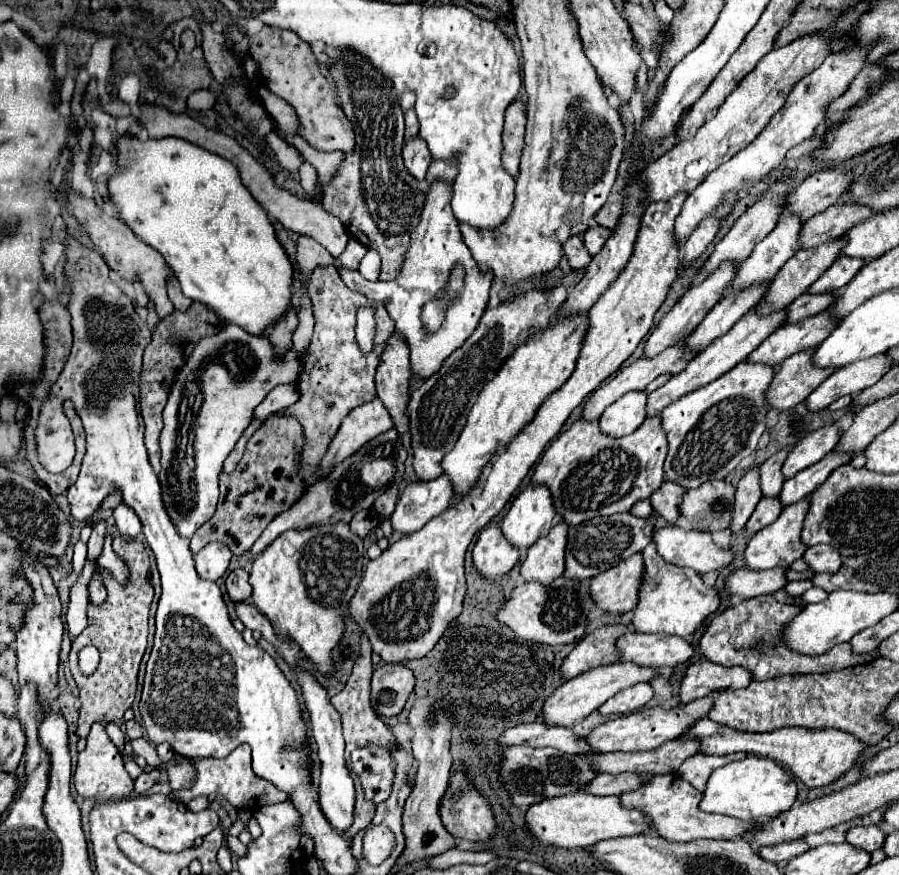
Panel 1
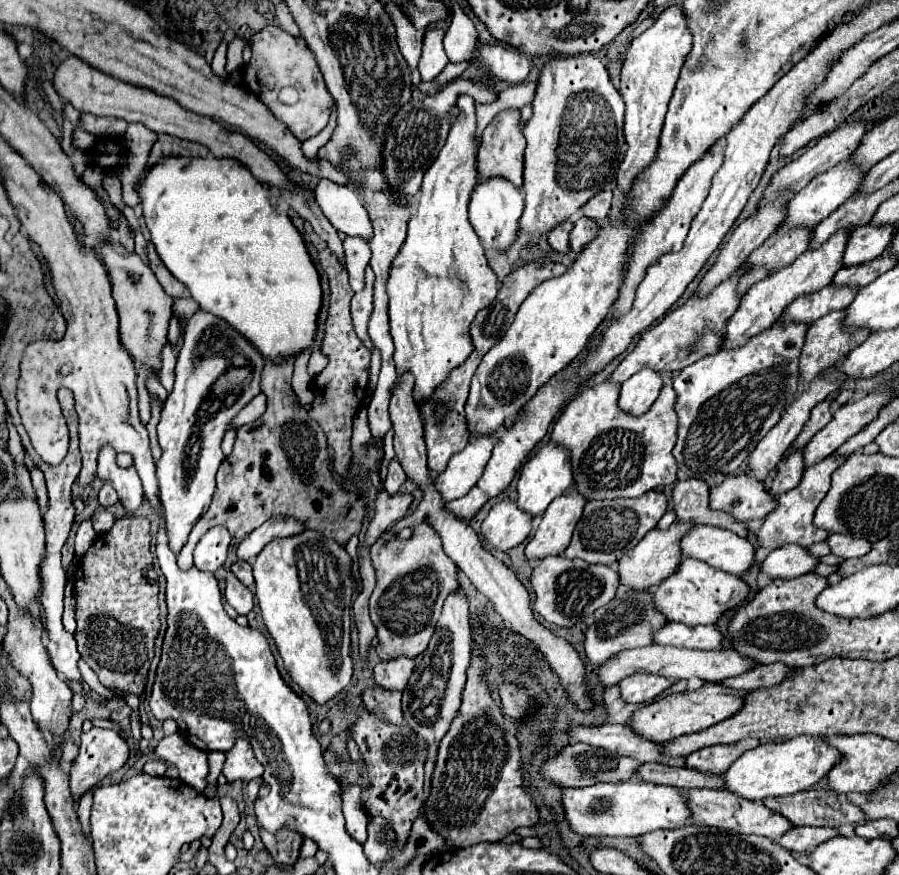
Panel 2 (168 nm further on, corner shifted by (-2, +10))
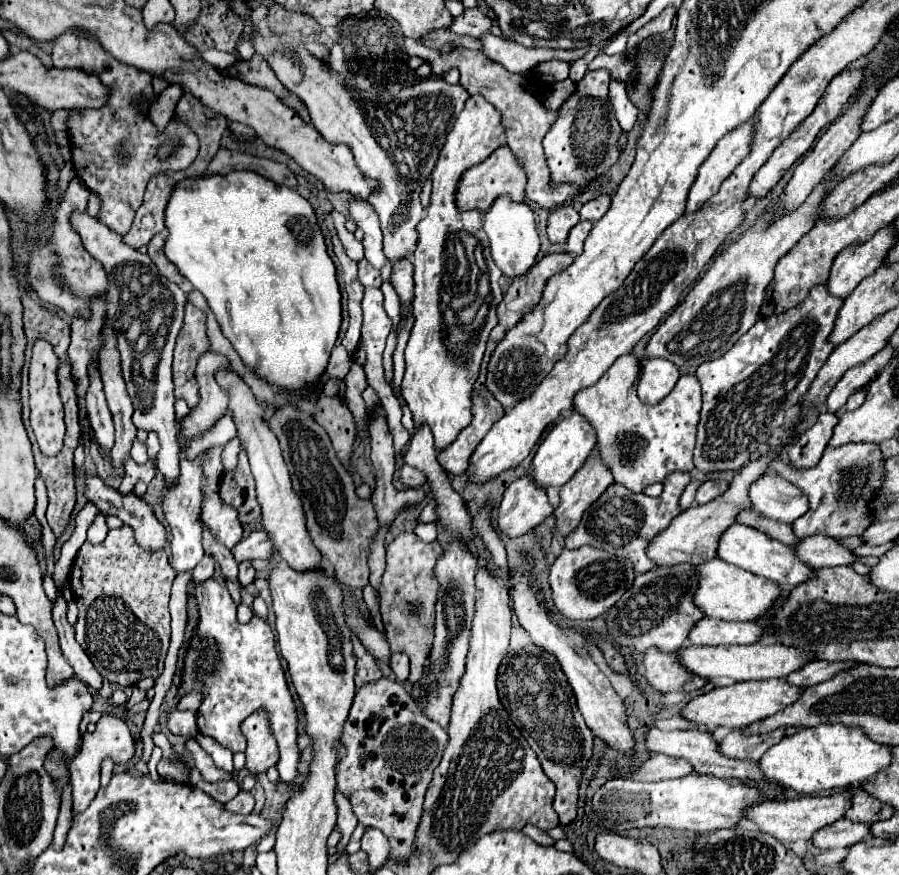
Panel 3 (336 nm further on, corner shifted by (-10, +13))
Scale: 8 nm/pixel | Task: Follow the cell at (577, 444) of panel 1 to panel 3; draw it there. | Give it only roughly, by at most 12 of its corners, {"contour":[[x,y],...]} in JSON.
{"contour":[[625,354],[577,392],[615,484],[693,470],[699,380],[647,406]]}

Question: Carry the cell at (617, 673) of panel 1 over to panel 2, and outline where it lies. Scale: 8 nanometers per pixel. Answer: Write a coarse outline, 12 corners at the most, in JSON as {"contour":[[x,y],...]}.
{"contour":[[649,645],[601,665],[605,687],[633,673],[719,683],[757,665],[735,649]]}

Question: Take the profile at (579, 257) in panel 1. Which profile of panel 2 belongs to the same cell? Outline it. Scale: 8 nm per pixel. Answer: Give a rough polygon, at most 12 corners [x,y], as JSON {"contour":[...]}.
{"contour":[[571,219],[549,231],[547,243],[559,253],[569,253]]}

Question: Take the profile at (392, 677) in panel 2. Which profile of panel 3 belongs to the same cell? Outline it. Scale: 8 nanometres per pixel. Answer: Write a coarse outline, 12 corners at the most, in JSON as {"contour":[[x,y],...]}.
{"contour":[[391,654],[389,668],[397,682],[409,676],[409,656]]}

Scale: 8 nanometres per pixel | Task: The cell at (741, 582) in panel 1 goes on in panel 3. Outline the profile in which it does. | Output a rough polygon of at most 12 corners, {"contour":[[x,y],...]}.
{"contour":[[803,538],[793,548],[811,568],[855,562],[835,538]]}

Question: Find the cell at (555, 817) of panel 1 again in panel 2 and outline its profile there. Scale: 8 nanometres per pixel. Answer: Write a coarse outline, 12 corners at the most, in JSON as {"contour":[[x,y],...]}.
{"contour":[[645,783],[565,789],[573,831],[639,837],[685,827],[681,789]]}

